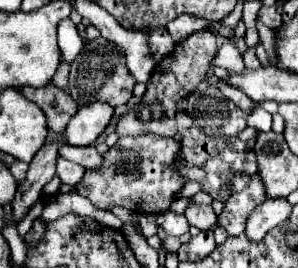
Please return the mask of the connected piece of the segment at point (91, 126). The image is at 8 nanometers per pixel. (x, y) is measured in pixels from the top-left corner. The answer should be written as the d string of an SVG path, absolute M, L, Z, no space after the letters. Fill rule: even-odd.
M102 102L80 106L80 112L72 116L66 128L66 144L70 146L92 146L110 124L114 108Z

